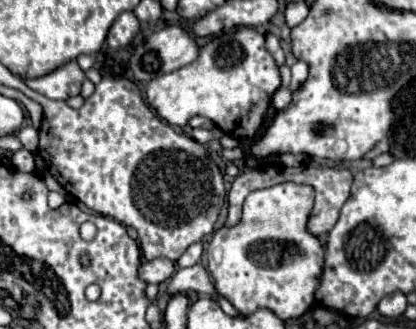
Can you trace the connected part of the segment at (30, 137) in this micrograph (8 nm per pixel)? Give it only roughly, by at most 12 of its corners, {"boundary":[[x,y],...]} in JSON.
{"boundary":[[20,128],[18,140],[28,152],[38,150],[38,130]]}

